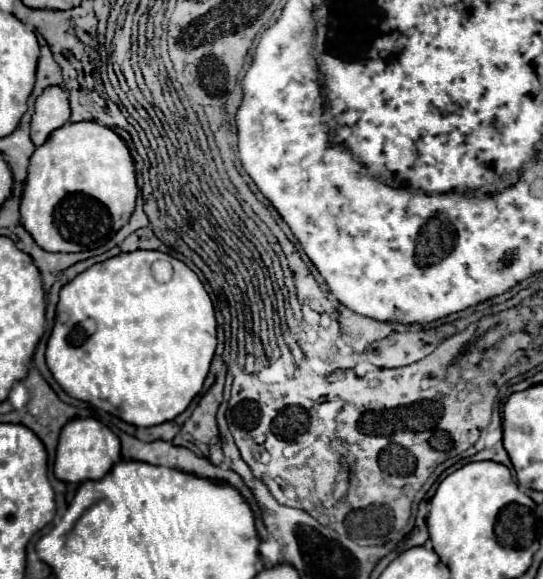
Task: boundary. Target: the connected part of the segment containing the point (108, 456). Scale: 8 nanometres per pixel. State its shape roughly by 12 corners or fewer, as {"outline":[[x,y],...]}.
{"outline":[[72,419],[56,449],[66,483],[102,479],[120,439],[98,419]]}

